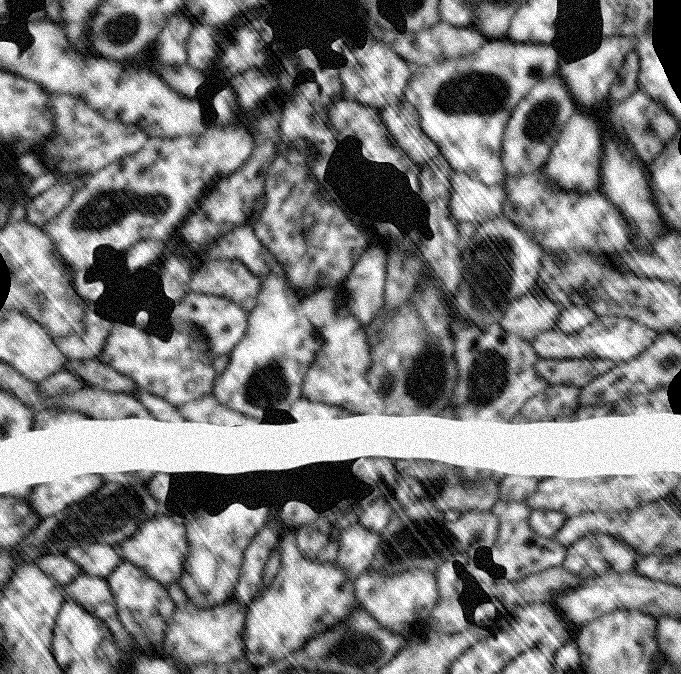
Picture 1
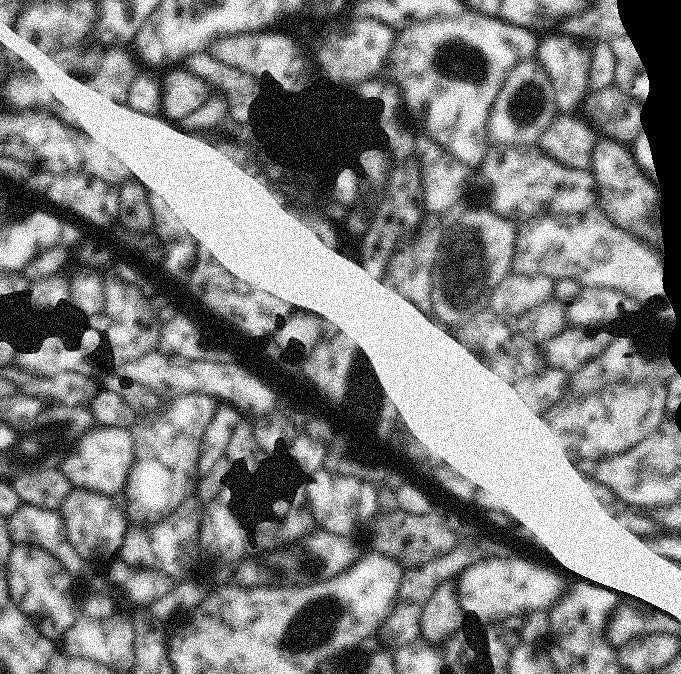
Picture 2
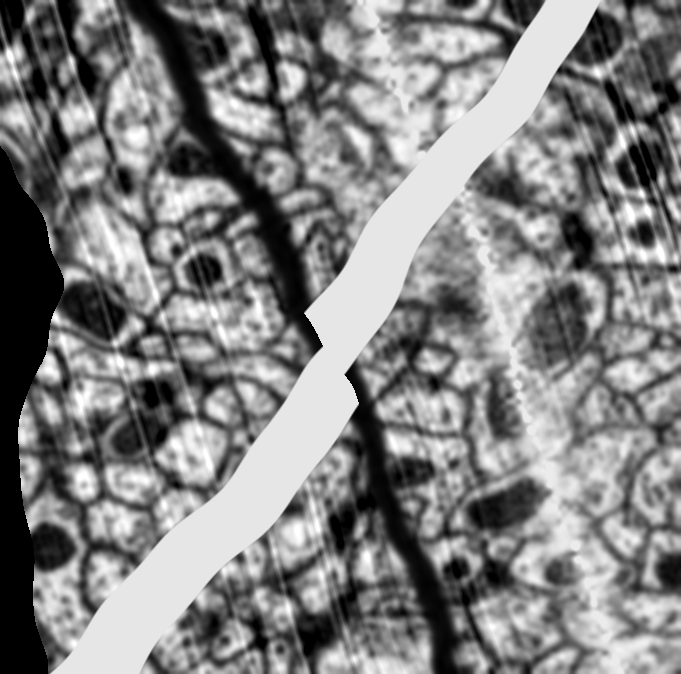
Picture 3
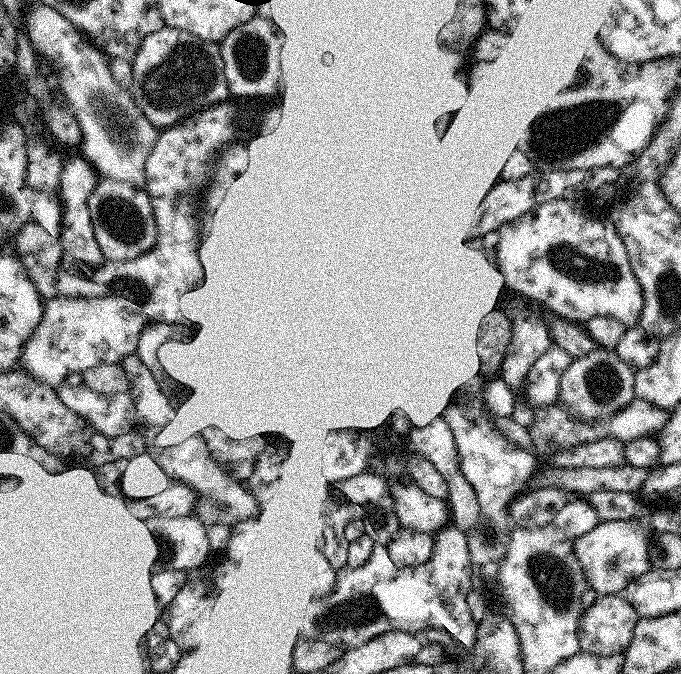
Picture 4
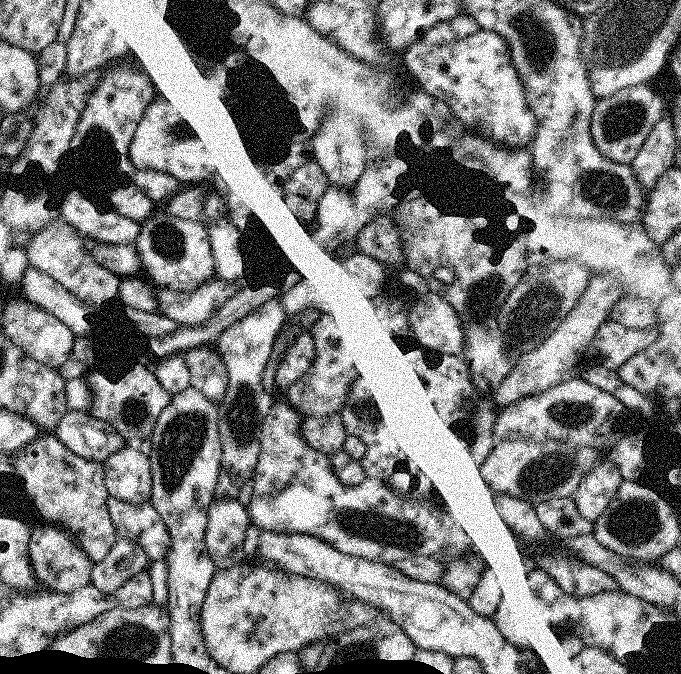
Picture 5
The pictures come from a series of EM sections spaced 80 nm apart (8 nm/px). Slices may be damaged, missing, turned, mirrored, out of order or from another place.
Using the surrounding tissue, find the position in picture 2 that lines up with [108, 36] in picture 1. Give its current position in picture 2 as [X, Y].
[7, 56]

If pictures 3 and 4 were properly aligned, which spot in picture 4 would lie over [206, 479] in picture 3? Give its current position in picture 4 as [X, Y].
[590, 588]

